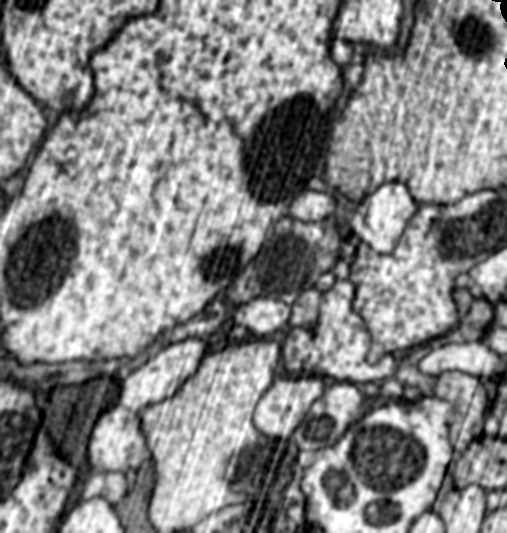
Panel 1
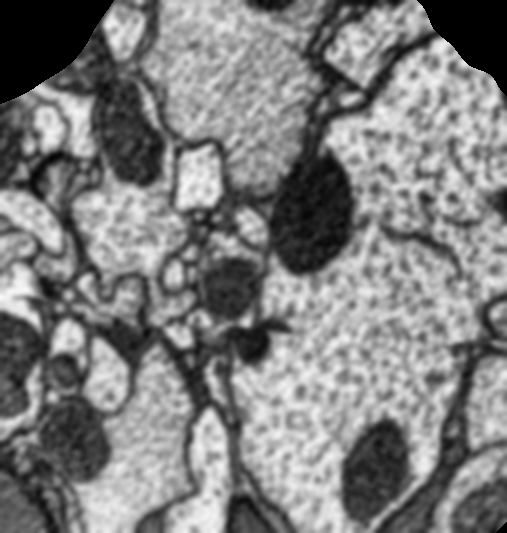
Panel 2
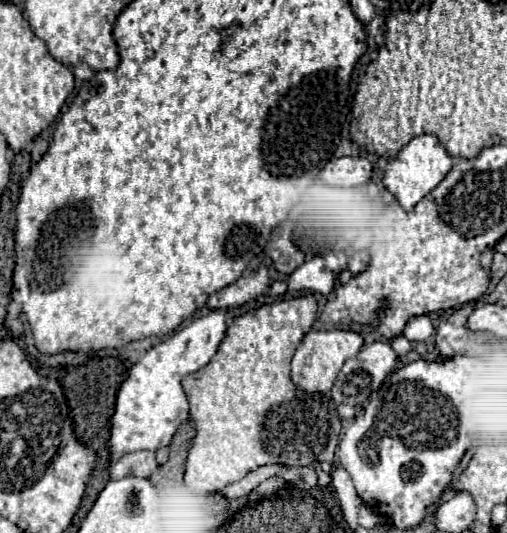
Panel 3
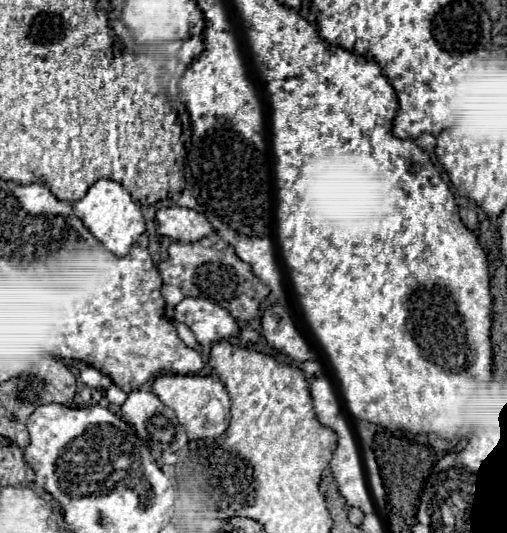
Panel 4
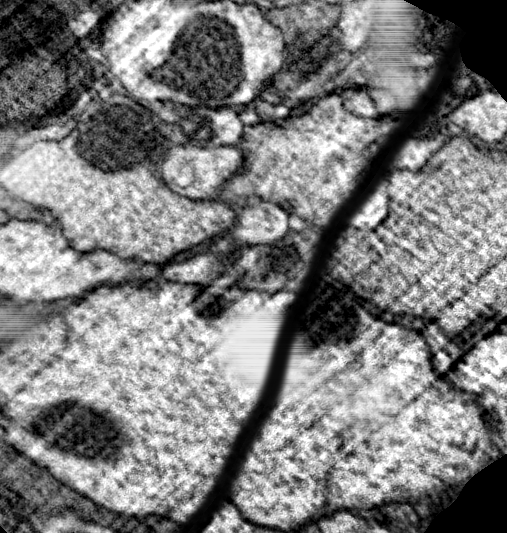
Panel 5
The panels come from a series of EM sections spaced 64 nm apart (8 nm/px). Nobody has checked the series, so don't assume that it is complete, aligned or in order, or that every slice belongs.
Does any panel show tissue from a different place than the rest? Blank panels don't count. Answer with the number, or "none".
none

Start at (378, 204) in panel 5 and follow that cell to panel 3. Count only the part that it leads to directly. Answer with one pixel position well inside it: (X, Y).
(423, 164)

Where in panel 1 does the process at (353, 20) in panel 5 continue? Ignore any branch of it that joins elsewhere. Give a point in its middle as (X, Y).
(476, 358)

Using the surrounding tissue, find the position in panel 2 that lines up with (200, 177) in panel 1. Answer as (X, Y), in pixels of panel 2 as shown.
(353, 289)

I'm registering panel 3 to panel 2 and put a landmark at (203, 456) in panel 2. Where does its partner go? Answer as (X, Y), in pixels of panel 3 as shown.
(195, 350)

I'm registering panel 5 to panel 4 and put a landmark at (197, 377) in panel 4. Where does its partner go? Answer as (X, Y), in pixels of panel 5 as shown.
(216, 185)

